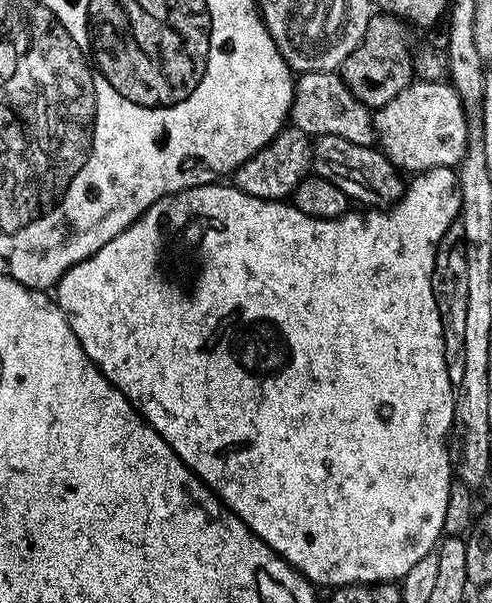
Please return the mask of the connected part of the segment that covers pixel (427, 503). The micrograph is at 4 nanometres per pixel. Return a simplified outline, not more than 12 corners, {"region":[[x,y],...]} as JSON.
{"region":[[451,167],[167,194],[58,281],[315,587],[443,537]]}

